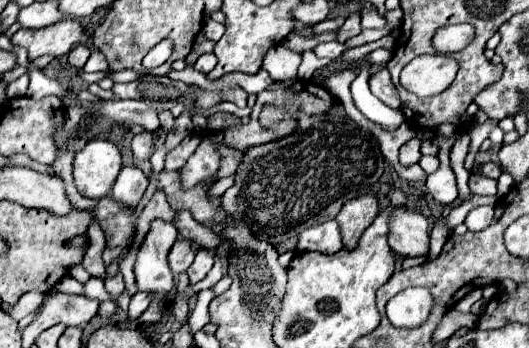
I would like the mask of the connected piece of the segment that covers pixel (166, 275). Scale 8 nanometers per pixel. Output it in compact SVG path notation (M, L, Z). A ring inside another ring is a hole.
M155 220L151 224L151 230L149 234L145 236L145 242L141 244L139 248L139 254L137 254L137 260L135 260L135 276L137 276L137 288L143 290L143 292L151 292L153 294L153 300L149 304L149 308L141 314L141 318L138 318L138 323L144 324L151 322L157 324L161 318L163 318L163 310L167 308L167 300L169 300L169 292L173 288L173 272L167 264L167 252L171 250L171 246L175 244L177 240L177 230L171 228L169 222L163 222L163 220Z

